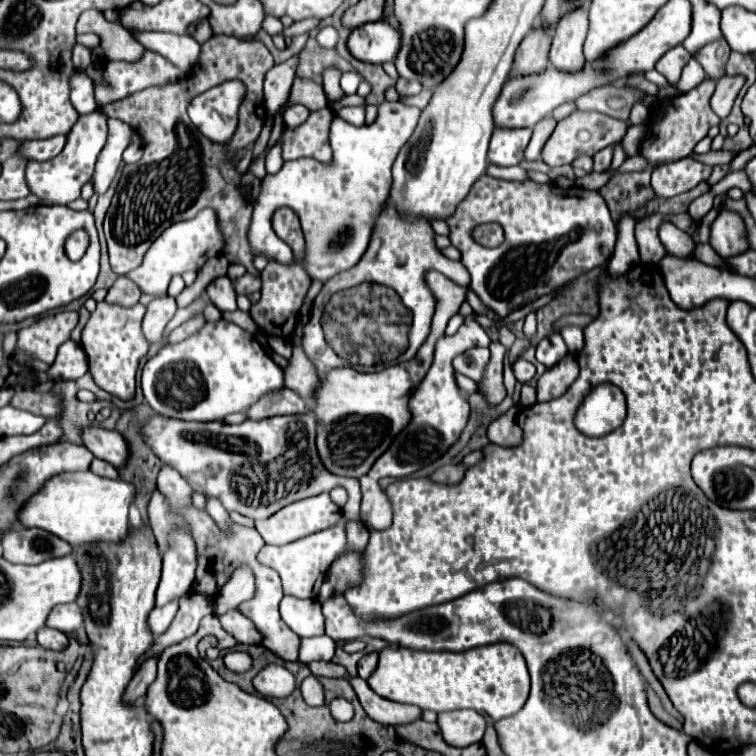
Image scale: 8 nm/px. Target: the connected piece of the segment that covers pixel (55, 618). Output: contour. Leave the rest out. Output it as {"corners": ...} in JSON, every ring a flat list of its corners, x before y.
{"corners":[[68,603,68,605,56,605,56,609,52,609,52,613,48,615,46,625,52,629,58,629,62,633,72,633,78,627,82,627,82,611,76,603]]}

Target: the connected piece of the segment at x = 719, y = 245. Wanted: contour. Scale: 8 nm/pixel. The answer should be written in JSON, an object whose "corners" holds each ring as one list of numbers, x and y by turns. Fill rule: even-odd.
{"corners":[[724,207,710,225,710,245,724,259,748,251,750,243,746,237,744,219,736,211]]}

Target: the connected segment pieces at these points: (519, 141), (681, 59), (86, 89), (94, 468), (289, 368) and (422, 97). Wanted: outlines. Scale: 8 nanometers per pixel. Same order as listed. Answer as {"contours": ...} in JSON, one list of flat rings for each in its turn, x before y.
{"contours":[[[496,127,490,139,488,159,494,165,510,167,524,159,524,149,530,141,532,129,500,129]],[[678,45,678,47,670,49,670,51,656,63,656,71,662,73,672,85,676,85,676,83,680,81,682,69,684,69,684,65,690,61,690,57,692,57,692,55,690,55,682,45]],[[76,70,70,79,70,85,72,85,72,105,80,111,80,115,98,109,94,99,94,83,92,79,88,79,86,73]],[[94,459,90,465,90,471,100,475,100,477,108,477,108,479,118,479,118,469,102,459]],[[294,343,294,351,288,365,284,367,284,375,286,387,300,393,304,401,310,401,314,397,314,389,318,387,320,379,312,361,308,361,308,357,304,357,304,351,300,351,300,343]],[[422,91,422,93,412,95,412,97,400,97,400,101,406,103,406,105,414,105,418,109,424,109,428,105,428,101,430,101,430,91]]]}

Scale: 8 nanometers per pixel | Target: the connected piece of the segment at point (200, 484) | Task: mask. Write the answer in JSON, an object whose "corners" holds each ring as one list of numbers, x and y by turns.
{"corners":[[314,413,278,415,262,421,248,419,240,425,220,421,192,423,158,415,146,421,144,439,160,461,182,473,194,491,220,499,228,511,238,511,250,519,266,519,294,501,314,497,316,487,340,485,350,497,344,505,344,517,348,521,360,521,360,483,330,475,320,461,306,461,306,453,316,453,316,425]]}

